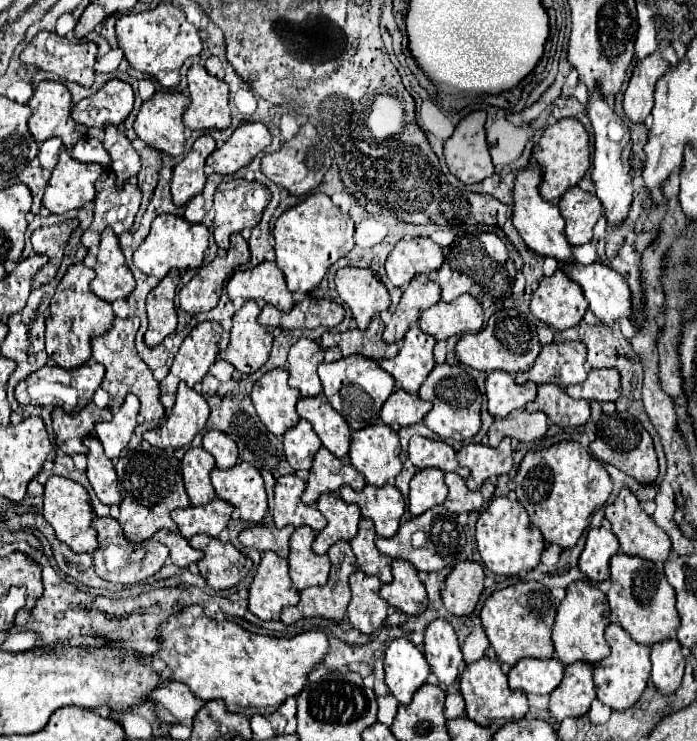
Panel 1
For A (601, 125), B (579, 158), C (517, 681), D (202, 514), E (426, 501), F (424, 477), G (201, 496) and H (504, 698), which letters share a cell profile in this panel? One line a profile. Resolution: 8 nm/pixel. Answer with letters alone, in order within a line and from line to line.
A
B
C
D
E F
G
H

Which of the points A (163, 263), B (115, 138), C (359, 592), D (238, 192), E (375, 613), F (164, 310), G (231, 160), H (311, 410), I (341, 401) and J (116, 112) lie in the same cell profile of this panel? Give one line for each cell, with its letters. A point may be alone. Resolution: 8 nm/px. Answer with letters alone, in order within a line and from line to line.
A
B
C E
D
F
G
H
I
J

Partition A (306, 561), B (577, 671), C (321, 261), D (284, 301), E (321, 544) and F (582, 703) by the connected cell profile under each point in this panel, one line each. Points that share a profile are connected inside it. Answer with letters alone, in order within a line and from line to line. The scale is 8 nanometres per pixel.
A
B F
C
D
E

